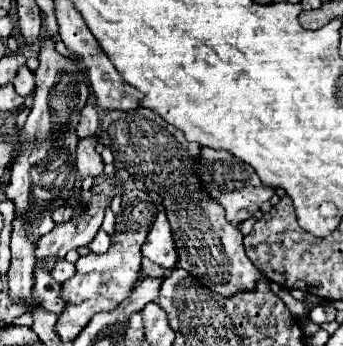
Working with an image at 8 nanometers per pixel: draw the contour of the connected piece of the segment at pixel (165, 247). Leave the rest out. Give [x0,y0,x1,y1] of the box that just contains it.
[142,209,178,271]

